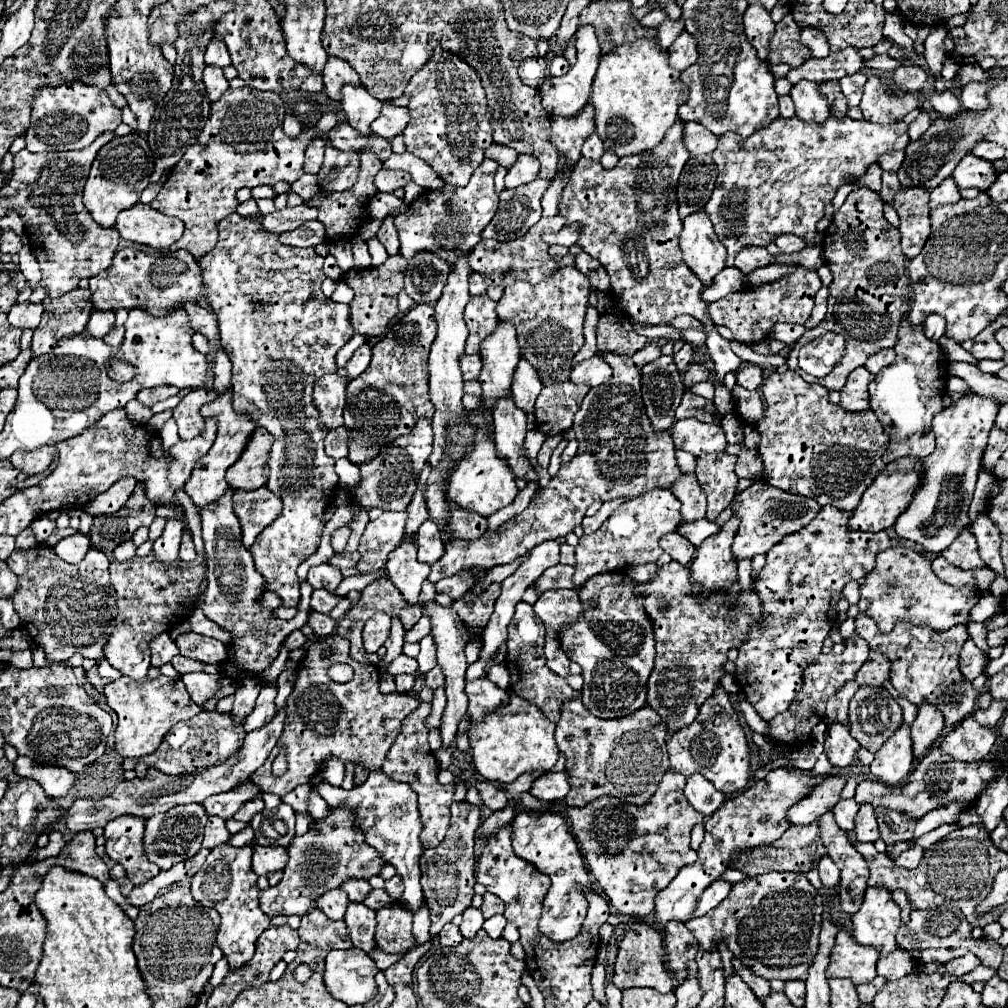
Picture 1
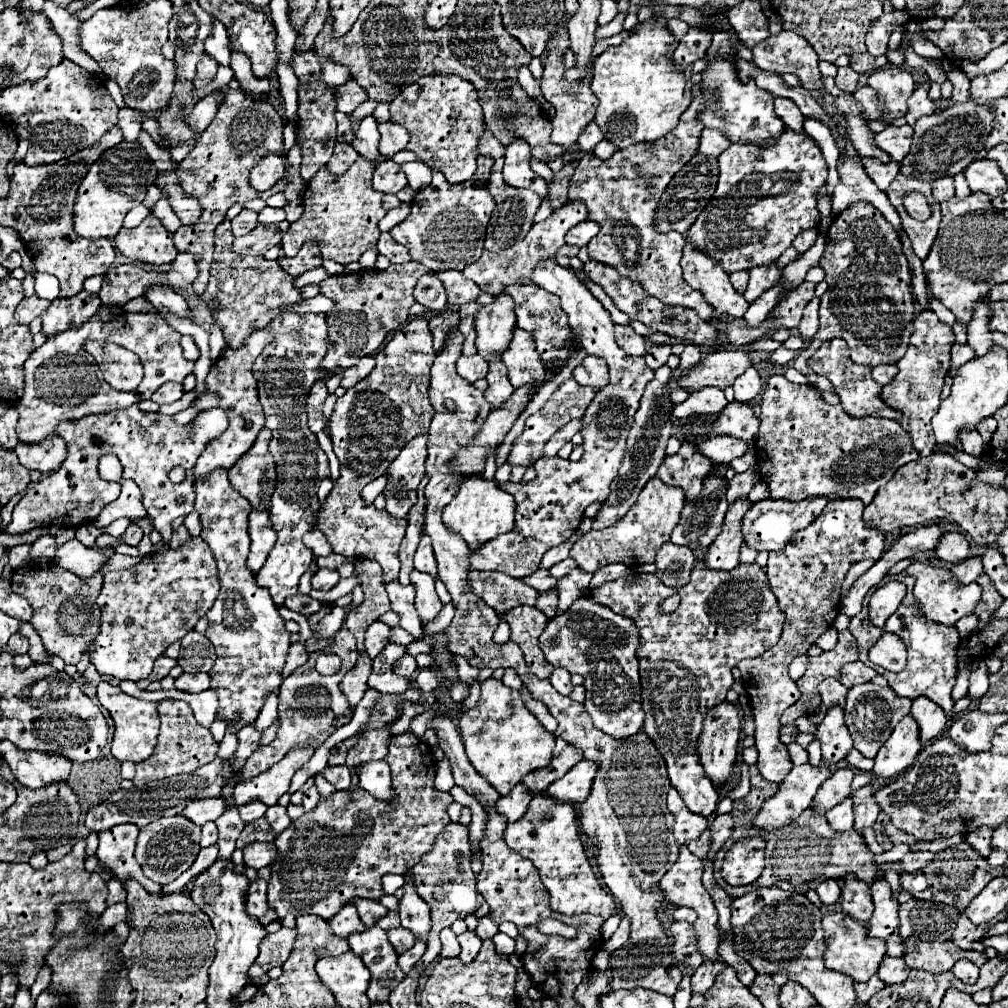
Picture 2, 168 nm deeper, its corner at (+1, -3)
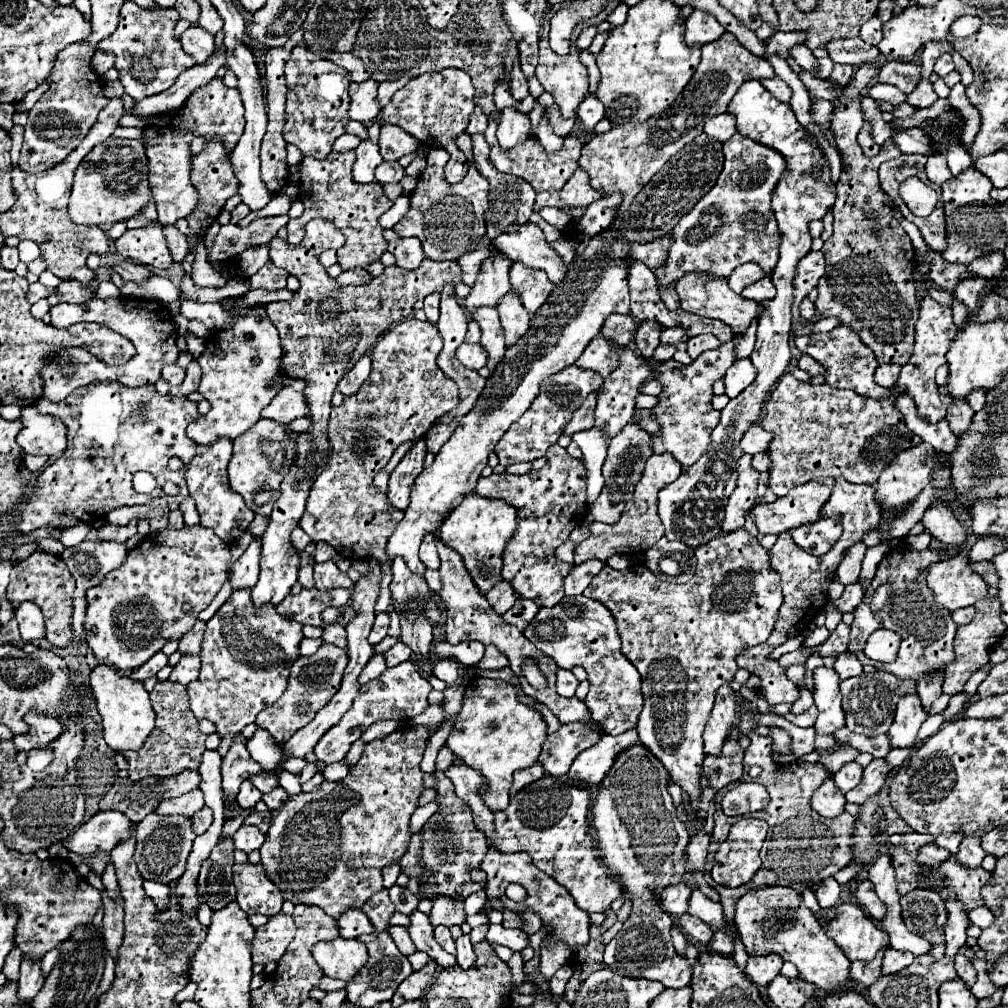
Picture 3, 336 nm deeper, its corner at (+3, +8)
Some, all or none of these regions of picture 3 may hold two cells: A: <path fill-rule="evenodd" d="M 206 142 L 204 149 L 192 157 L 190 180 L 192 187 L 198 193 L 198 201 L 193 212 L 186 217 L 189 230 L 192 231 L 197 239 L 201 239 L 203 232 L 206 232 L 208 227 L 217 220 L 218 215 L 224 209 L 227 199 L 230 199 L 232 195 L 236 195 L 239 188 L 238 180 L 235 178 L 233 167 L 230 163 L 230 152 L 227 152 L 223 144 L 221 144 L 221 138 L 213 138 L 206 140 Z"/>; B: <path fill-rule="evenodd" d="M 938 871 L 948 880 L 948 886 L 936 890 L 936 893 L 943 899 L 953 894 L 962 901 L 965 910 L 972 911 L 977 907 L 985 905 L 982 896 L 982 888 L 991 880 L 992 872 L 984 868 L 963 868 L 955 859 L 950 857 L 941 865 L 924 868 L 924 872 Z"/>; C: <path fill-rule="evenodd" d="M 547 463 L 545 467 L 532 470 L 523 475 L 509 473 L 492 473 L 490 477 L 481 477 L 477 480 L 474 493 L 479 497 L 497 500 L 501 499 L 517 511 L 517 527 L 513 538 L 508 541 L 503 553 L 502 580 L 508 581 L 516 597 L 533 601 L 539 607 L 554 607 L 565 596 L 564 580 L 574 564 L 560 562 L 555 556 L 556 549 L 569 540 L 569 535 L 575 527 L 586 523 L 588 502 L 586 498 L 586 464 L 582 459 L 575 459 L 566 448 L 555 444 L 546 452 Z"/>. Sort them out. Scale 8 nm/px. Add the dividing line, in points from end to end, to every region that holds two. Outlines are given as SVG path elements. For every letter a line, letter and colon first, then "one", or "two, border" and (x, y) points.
A: one
B: one
C: one

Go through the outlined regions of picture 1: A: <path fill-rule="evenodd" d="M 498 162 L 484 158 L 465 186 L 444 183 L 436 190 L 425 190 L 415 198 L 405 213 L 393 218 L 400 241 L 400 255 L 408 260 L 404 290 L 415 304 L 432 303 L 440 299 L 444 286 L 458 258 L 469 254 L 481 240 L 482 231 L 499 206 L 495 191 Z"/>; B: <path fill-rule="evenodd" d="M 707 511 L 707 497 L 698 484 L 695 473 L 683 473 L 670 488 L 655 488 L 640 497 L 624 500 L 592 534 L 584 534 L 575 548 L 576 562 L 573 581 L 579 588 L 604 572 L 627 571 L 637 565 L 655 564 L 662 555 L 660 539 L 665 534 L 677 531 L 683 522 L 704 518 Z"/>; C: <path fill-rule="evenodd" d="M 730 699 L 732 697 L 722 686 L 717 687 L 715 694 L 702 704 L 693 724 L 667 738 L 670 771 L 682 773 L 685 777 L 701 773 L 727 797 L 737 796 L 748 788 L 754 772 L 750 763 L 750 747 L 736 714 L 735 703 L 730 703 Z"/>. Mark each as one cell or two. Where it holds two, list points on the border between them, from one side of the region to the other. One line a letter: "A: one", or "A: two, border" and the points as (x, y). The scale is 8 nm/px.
A: two, border (408, 260), (419, 251), (429, 251), (435, 253), (451, 265)
B: two, border (670, 488), (669, 490), (679, 500), (680, 514), (683, 521)
C: one

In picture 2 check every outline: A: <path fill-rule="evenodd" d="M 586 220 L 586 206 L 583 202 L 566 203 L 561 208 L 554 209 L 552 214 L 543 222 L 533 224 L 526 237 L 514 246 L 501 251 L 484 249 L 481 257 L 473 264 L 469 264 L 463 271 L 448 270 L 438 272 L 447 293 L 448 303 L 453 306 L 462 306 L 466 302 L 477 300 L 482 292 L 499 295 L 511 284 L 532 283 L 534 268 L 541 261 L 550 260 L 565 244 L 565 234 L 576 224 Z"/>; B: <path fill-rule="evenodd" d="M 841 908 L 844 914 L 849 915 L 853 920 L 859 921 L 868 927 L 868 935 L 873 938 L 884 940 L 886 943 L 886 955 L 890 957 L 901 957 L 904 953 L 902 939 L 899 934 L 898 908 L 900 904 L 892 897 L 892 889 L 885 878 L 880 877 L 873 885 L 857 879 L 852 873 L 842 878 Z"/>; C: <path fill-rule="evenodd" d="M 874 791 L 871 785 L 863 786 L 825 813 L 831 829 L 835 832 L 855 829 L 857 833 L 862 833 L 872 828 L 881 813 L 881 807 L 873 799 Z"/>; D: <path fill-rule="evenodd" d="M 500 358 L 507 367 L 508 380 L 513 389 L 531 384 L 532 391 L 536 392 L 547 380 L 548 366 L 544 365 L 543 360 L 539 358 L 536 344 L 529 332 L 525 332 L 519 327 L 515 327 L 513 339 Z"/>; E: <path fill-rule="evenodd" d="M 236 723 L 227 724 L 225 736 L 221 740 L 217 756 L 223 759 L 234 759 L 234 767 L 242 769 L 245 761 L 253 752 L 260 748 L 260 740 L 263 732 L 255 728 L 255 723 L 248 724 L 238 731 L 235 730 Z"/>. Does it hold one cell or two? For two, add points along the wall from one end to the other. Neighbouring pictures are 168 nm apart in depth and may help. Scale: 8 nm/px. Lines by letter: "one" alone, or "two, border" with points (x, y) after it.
A: two, border (462, 271), (471, 280), (482, 291)
B: two, border (870, 885), (869, 889), (873, 908), (867, 924)
C: two, border (851, 796), (853, 812), (854, 828)
D: one
E: two, border (237, 731), (237, 746), (233, 752), (234, 758)

